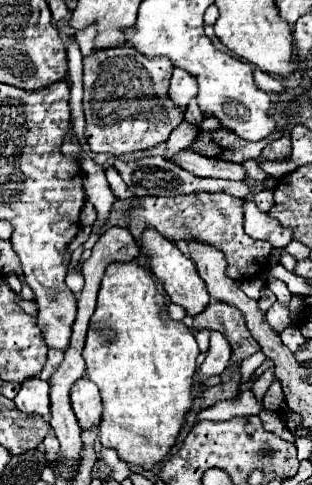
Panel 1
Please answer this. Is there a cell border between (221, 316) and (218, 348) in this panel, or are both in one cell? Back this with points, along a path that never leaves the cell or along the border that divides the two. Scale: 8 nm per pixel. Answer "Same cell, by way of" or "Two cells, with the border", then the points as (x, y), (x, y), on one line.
Two cells, with the border (212, 331), (221, 332), (221, 334), (223, 334), (223, 336), (225, 336), (225, 338), (227, 339), (229, 346), (231, 346), (229, 365)

